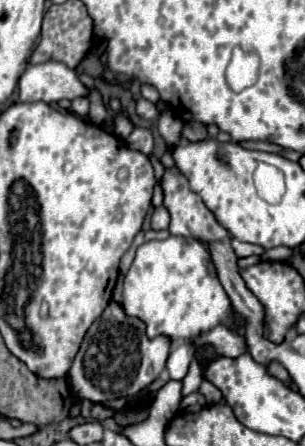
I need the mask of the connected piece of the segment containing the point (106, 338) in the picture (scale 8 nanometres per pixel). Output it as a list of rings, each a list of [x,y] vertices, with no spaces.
[[[110,302],[102,316],[90,326],[90,330],[84,336],[84,342],[80,346],[80,352],[76,354],[76,360],[68,372],[68,382],[72,392],[78,398],[92,400],[92,402],[106,402],[116,398],[126,398],[132,394],[138,394],[146,386],[150,386],[158,374],[166,366],[166,356],[170,352],[170,340],[162,340],[162,336],[154,340],[146,340],[146,328],[142,328],[142,320],[134,320],[122,312],[122,306],[116,302]]]

